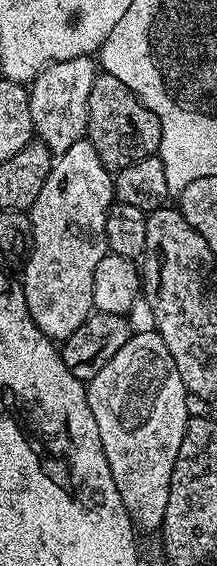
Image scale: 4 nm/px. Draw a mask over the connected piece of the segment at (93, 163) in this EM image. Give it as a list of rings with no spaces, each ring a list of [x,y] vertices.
[[[88,138],[77,140],[68,150],[64,150],[51,163],[50,173],[40,190],[36,202],[28,210],[32,222],[32,247],[24,265],[26,273],[20,276],[24,290],[24,298],[28,306],[28,314],[32,314],[32,322],[48,339],[64,342],[95,311],[92,298],[92,282],[96,274],[96,266],[100,266],[100,258],[108,255],[106,246],[106,223],[110,213],[110,205],[115,203],[114,178],[111,169],[96,154],[96,146]]]

